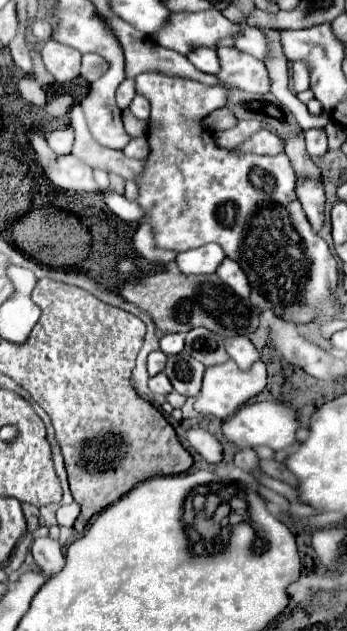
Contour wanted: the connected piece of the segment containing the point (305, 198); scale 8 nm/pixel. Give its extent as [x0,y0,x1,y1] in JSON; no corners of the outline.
[297,180,325,232]

